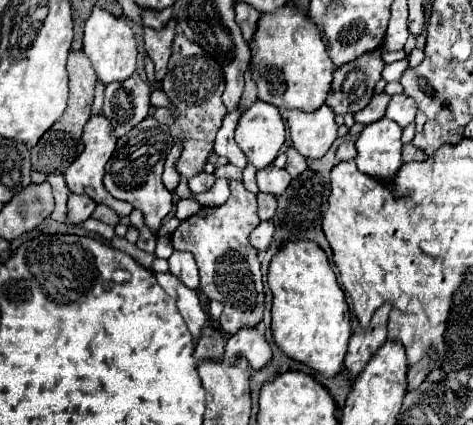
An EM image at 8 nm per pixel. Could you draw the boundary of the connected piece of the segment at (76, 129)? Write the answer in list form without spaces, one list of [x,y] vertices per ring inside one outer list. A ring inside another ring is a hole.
[[[70,51],[68,55],[68,75],[70,75],[70,99],[64,115],[42,135],[42,139],[32,147],[32,167],[44,175],[64,173],[72,161],[82,153],[82,127],[90,119],[90,107],[94,99],[94,83],[96,73],[92,69],[90,59],[84,51]]]

